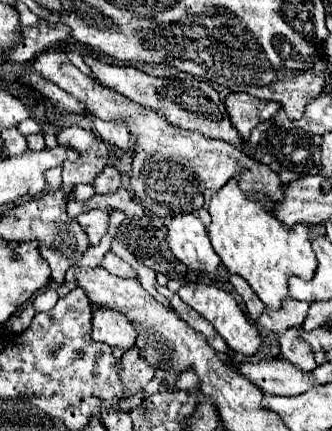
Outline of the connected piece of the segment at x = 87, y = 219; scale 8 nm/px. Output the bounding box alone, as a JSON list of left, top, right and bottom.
[77,211,109,245]

